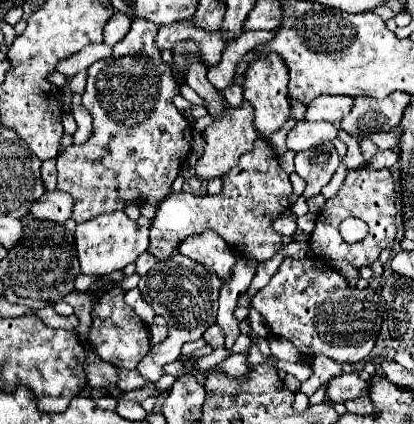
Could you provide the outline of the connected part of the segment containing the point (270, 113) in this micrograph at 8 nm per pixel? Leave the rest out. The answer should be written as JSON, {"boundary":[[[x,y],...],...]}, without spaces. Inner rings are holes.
{"boundary":[[[275,53],[259,57],[253,61],[249,73],[245,75],[245,85],[243,85],[243,95],[245,99],[253,105],[255,109],[255,129],[261,139],[269,139],[275,131],[279,131],[287,119],[289,119],[289,95],[287,95],[287,69],[281,57]]]}

